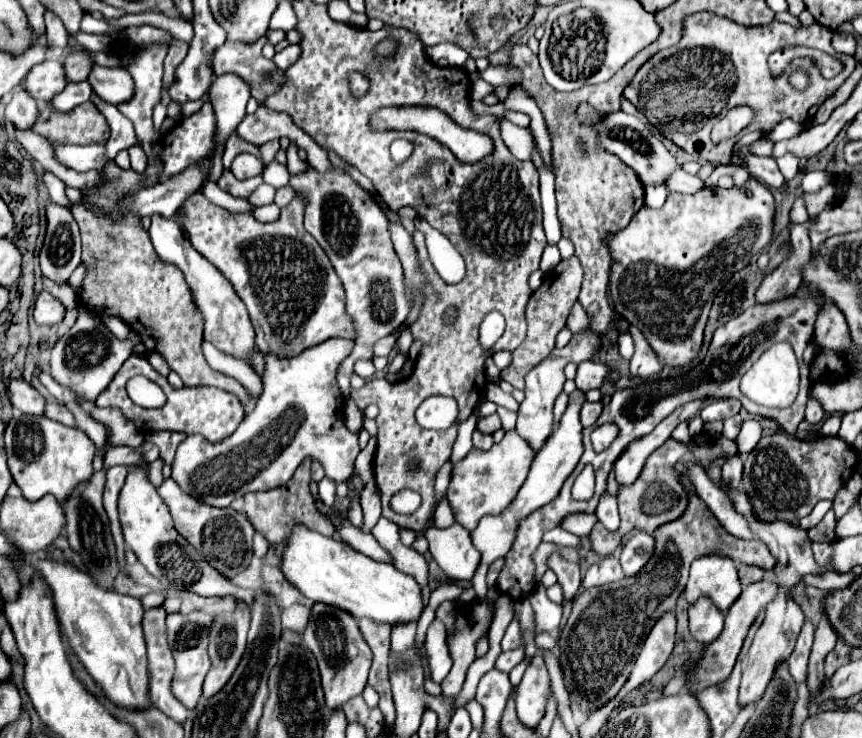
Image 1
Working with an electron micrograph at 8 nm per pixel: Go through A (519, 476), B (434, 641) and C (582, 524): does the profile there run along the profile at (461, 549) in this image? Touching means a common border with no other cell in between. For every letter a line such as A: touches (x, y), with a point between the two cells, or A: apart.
A: touches (461, 525)
B: apart
C: apart

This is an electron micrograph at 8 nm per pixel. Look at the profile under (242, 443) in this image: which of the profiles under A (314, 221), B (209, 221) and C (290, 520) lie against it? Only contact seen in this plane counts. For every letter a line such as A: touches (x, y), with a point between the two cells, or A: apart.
A: touches (339, 366)
B: touches (312, 347)
C: touches (281, 484)

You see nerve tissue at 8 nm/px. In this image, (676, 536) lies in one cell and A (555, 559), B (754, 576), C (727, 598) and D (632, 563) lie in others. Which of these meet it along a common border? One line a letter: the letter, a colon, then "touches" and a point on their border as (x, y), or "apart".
A: touches (574, 599)
B: touches (754, 565)
C: touches (706, 555)
D: touches (647, 560)

